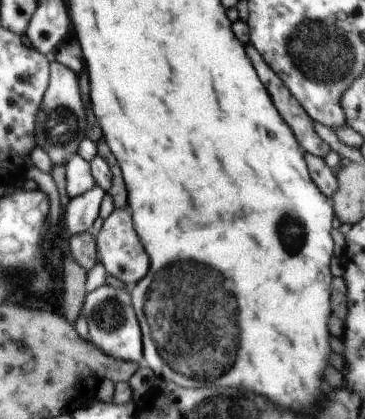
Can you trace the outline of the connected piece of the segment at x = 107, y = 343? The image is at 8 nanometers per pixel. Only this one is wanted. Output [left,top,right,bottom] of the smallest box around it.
[80,281,142,363]

